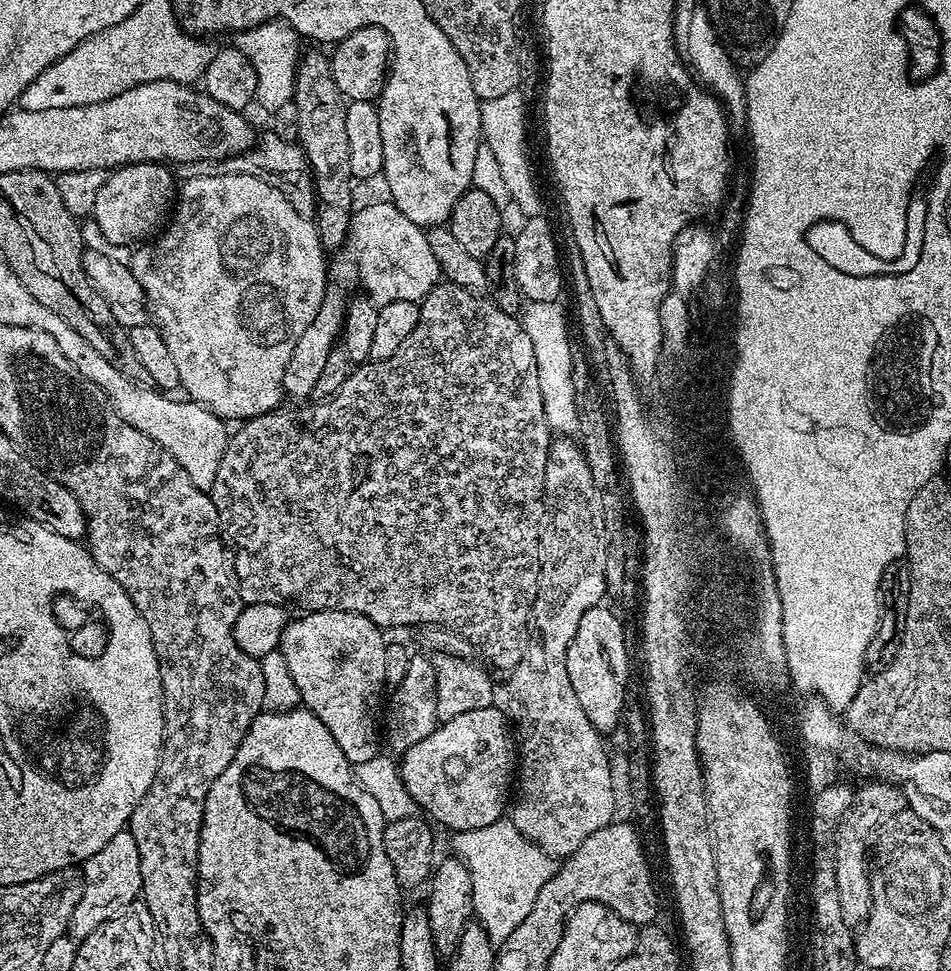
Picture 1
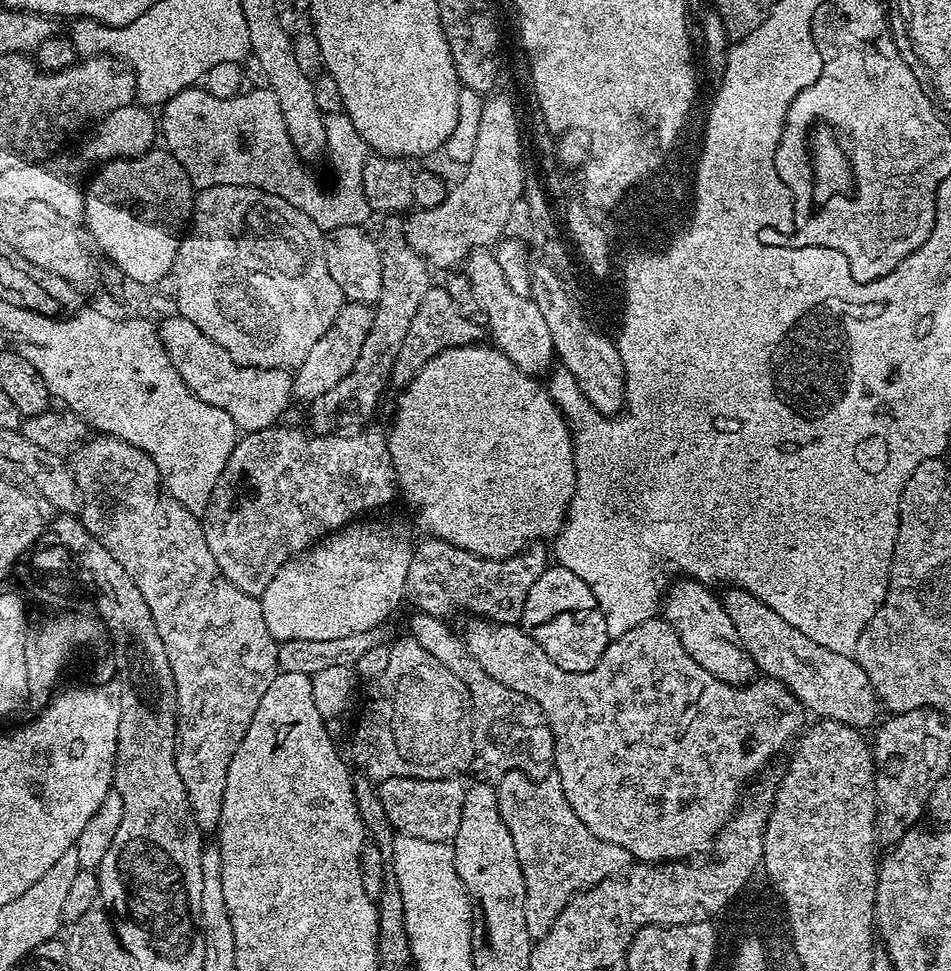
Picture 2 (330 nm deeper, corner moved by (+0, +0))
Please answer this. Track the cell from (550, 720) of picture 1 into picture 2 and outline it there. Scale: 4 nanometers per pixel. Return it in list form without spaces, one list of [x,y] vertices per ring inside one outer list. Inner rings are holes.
[[[508,770],[503,773],[500,784],[495,785],[498,794],[498,810],[502,814],[502,822],[506,822],[506,830],[510,830],[510,838],[514,838],[514,851],[518,854],[518,862],[522,866],[522,878],[526,882],[526,930],[533,942],[540,940],[554,926],[558,914],[578,892],[585,888],[593,888],[604,880],[619,877],[633,863],[632,855],[622,846],[614,842],[602,842],[586,826],[582,826],[582,818],[574,814],[574,806],[566,802],[566,794],[562,790],[559,779],[532,780],[524,772]]]

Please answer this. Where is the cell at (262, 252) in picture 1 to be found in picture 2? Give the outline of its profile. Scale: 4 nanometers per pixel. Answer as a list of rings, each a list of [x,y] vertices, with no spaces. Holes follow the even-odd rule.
[[[220,185],[201,191],[195,197],[190,227],[181,239],[170,273],[171,279],[176,279],[174,299],[177,313],[190,322],[194,322],[194,326],[198,326],[198,330],[202,330],[202,334],[206,334],[206,338],[218,342],[218,346],[222,346],[222,350],[226,350],[230,354],[230,358],[234,358],[234,362],[240,366],[286,368],[289,370],[299,368],[302,362],[306,362],[306,354],[310,354],[314,342],[318,342],[318,338],[322,338],[322,334],[326,334],[326,330],[330,330],[334,318],[338,318],[341,308],[346,303],[338,282],[334,282],[334,277],[330,275],[330,269],[326,267],[324,237],[325,233],[321,232],[318,226],[314,226],[314,222],[310,222],[310,218],[306,218],[306,214],[302,214],[302,210],[298,210],[298,206],[290,206],[290,202],[286,202],[274,194],[266,194],[261,189],[247,188],[244,185]]]

